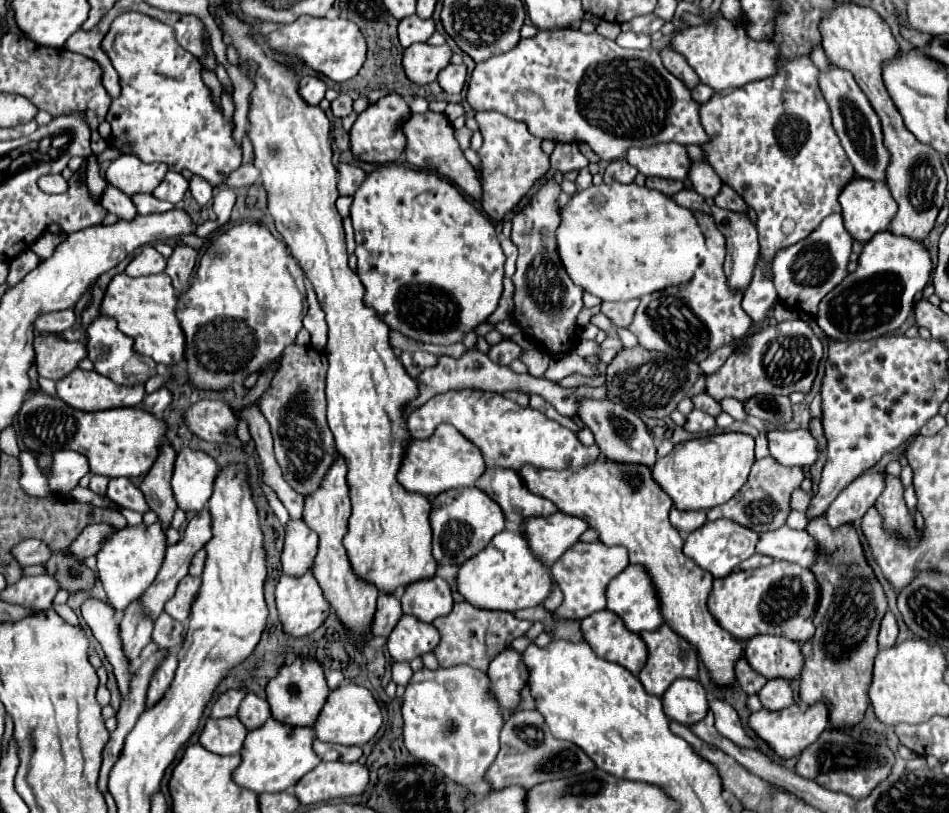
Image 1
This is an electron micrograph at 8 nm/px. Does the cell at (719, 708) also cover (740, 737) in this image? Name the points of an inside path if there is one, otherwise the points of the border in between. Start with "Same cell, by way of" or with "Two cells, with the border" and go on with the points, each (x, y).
Same cell, by way of (737, 734)

